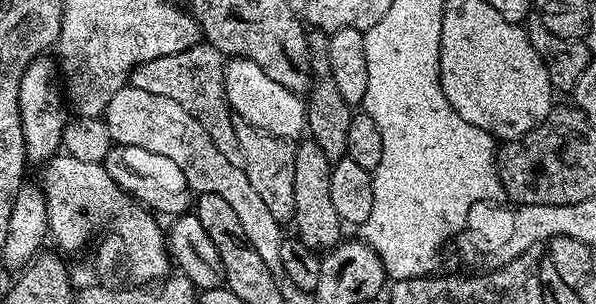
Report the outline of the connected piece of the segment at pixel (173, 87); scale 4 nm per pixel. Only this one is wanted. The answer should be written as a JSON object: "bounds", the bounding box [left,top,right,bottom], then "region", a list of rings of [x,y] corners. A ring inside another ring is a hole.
{"bounds":[129,43,244,166],"region":[[[199,43],[182,53],[163,55],[159,59],[151,59],[147,63],[135,67],[133,74],[129,77],[129,84],[134,85],[139,91],[151,91],[151,95],[163,95],[163,99],[175,99],[175,103],[179,103],[179,107],[183,107],[183,111],[191,114],[205,128],[207,135],[211,135],[215,147],[219,147],[219,151],[223,151],[227,163],[244,166],[243,151],[239,151],[239,139],[235,135],[233,126],[235,117],[229,108],[229,101],[225,97],[226,60],[225,54],[220,53],[213,45]]]}

